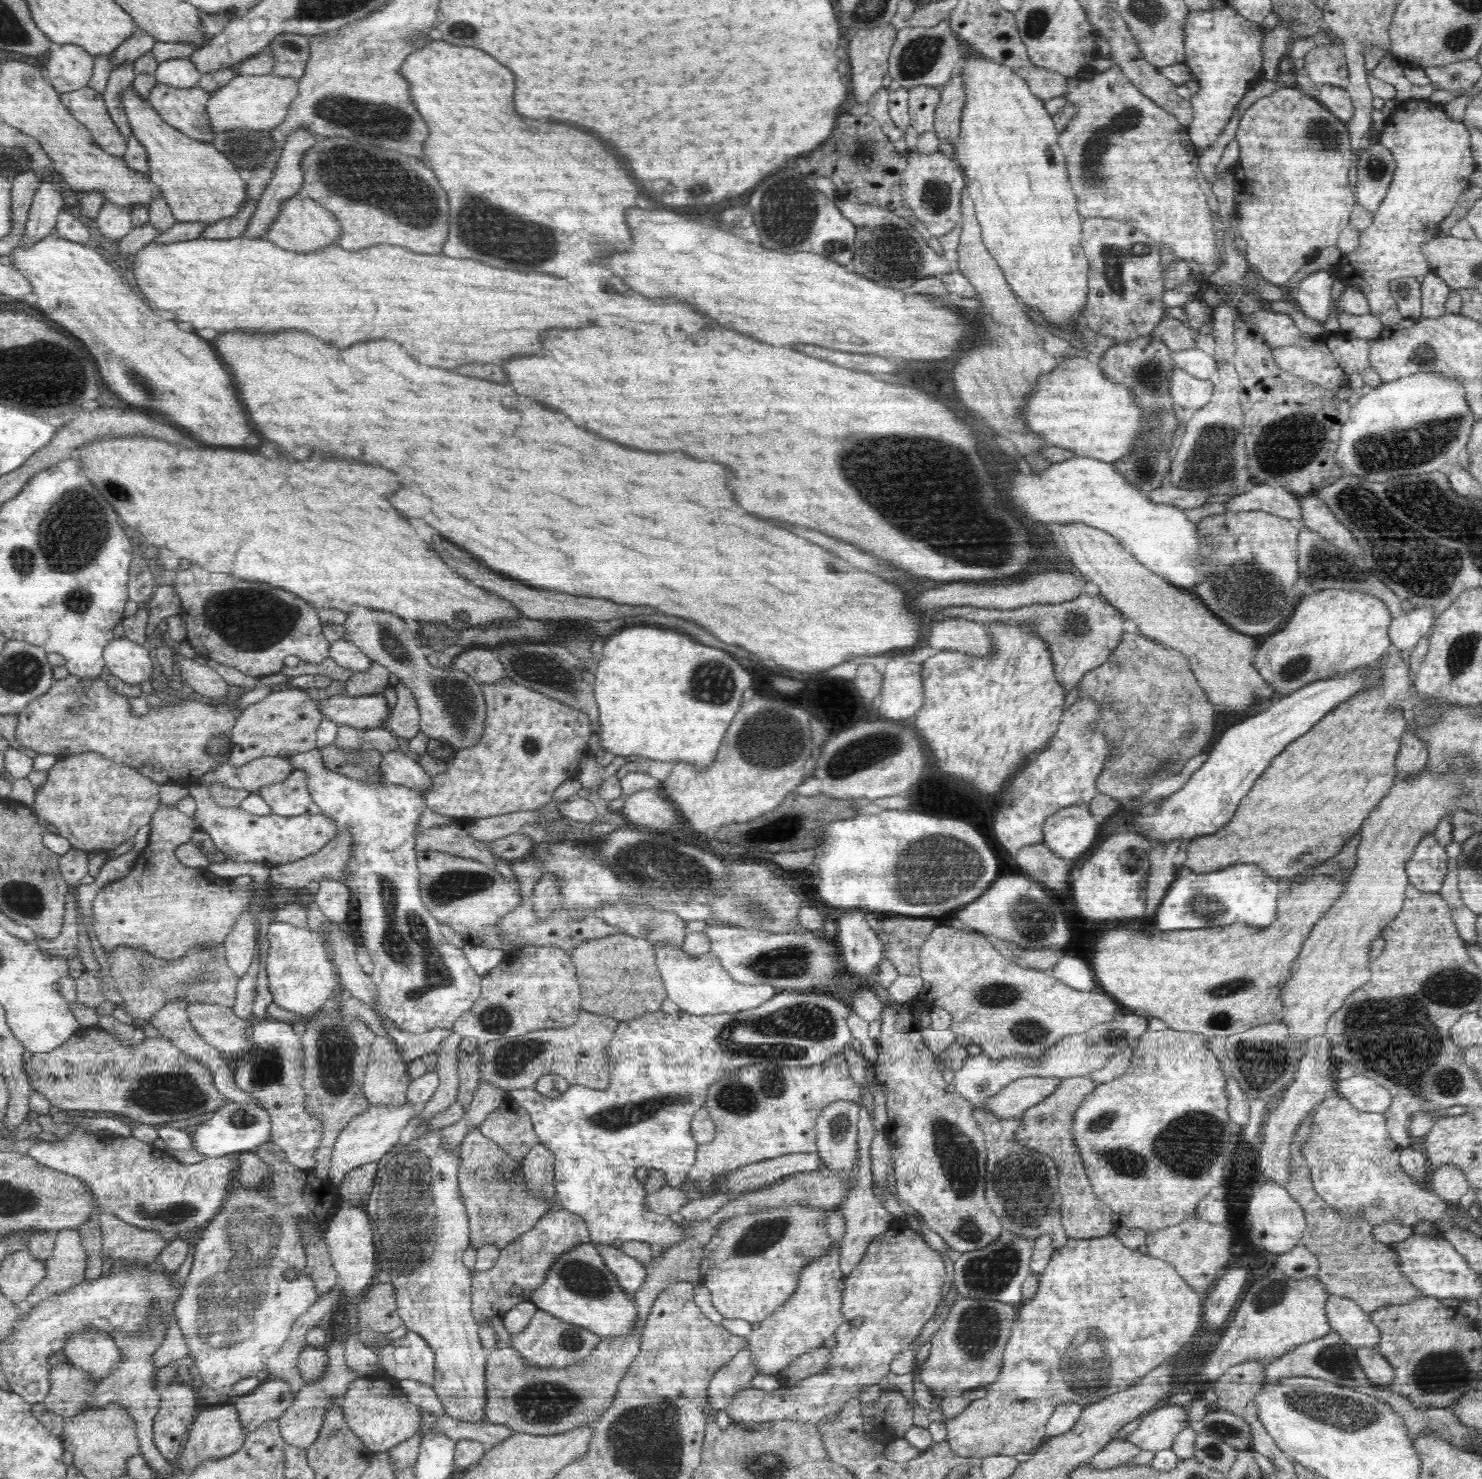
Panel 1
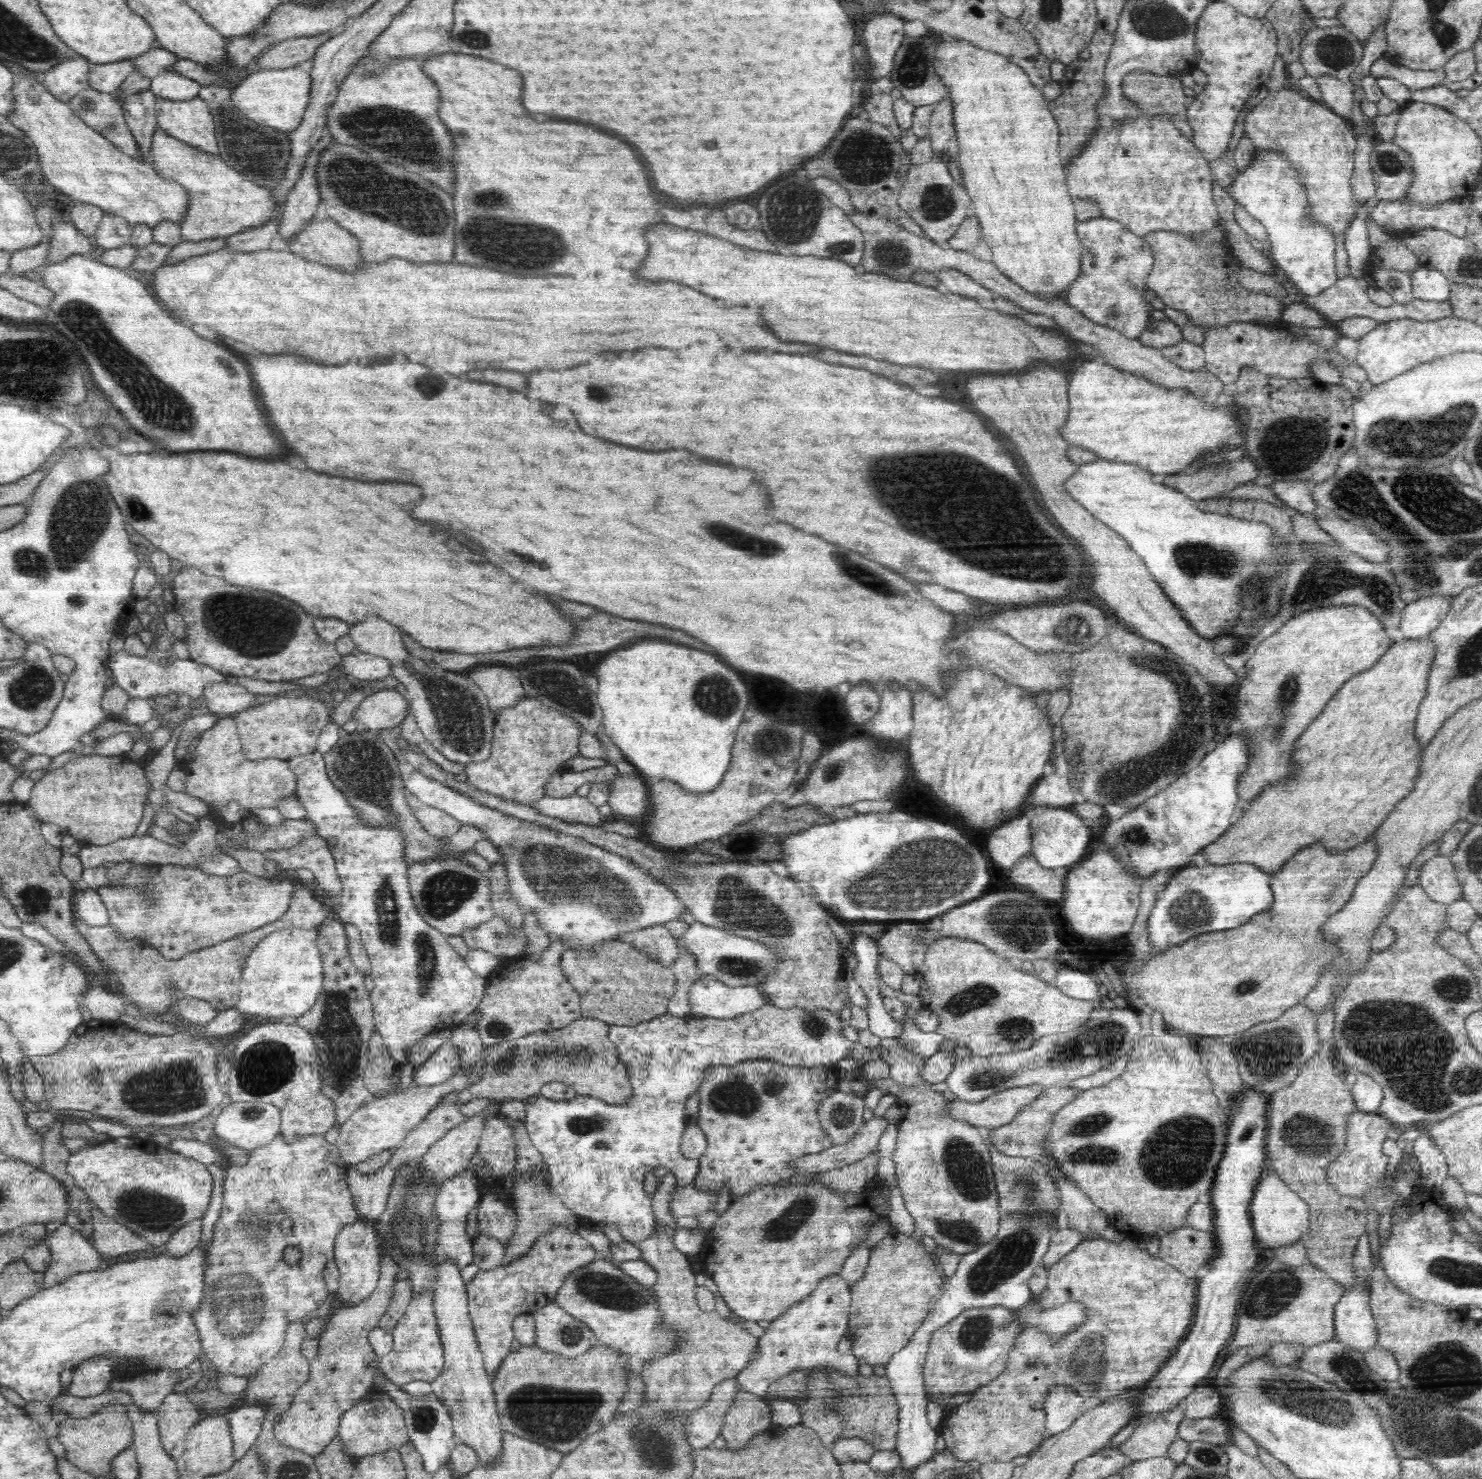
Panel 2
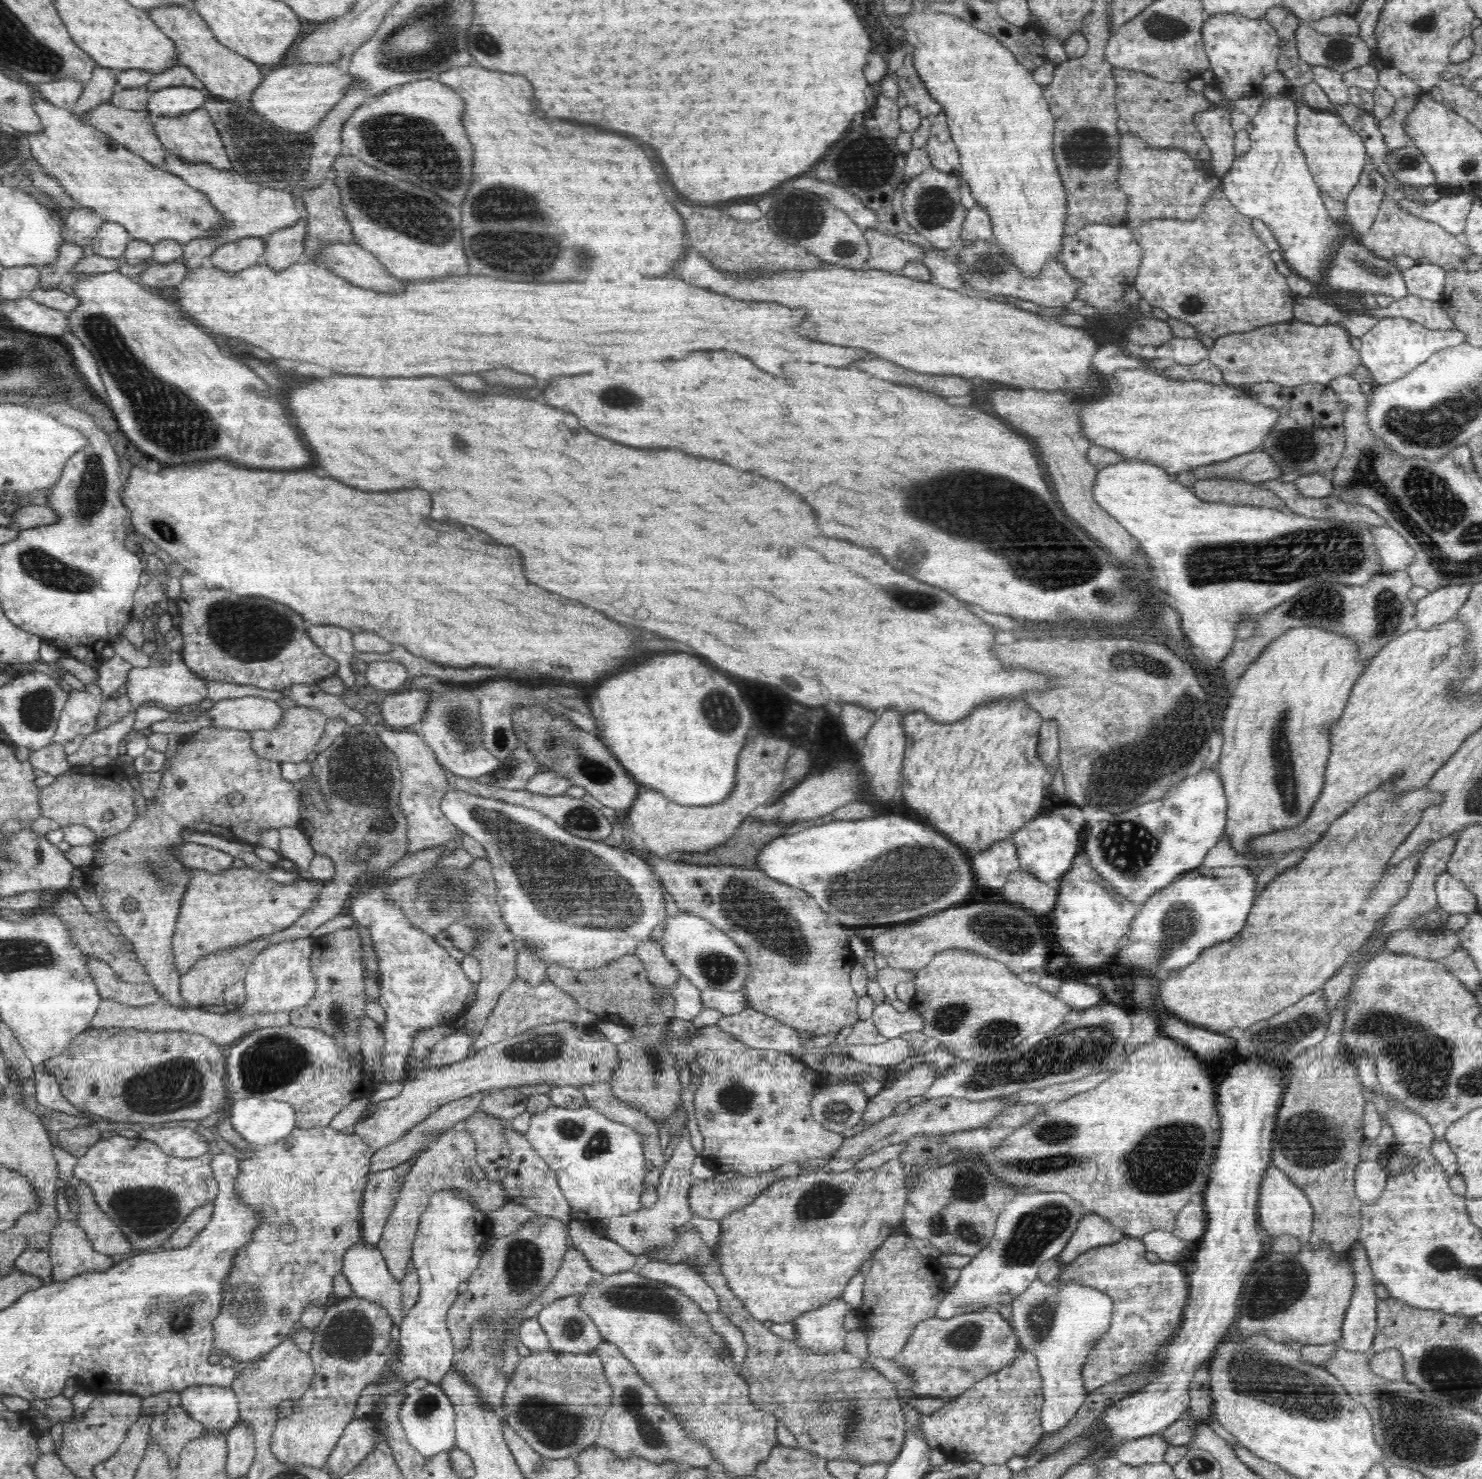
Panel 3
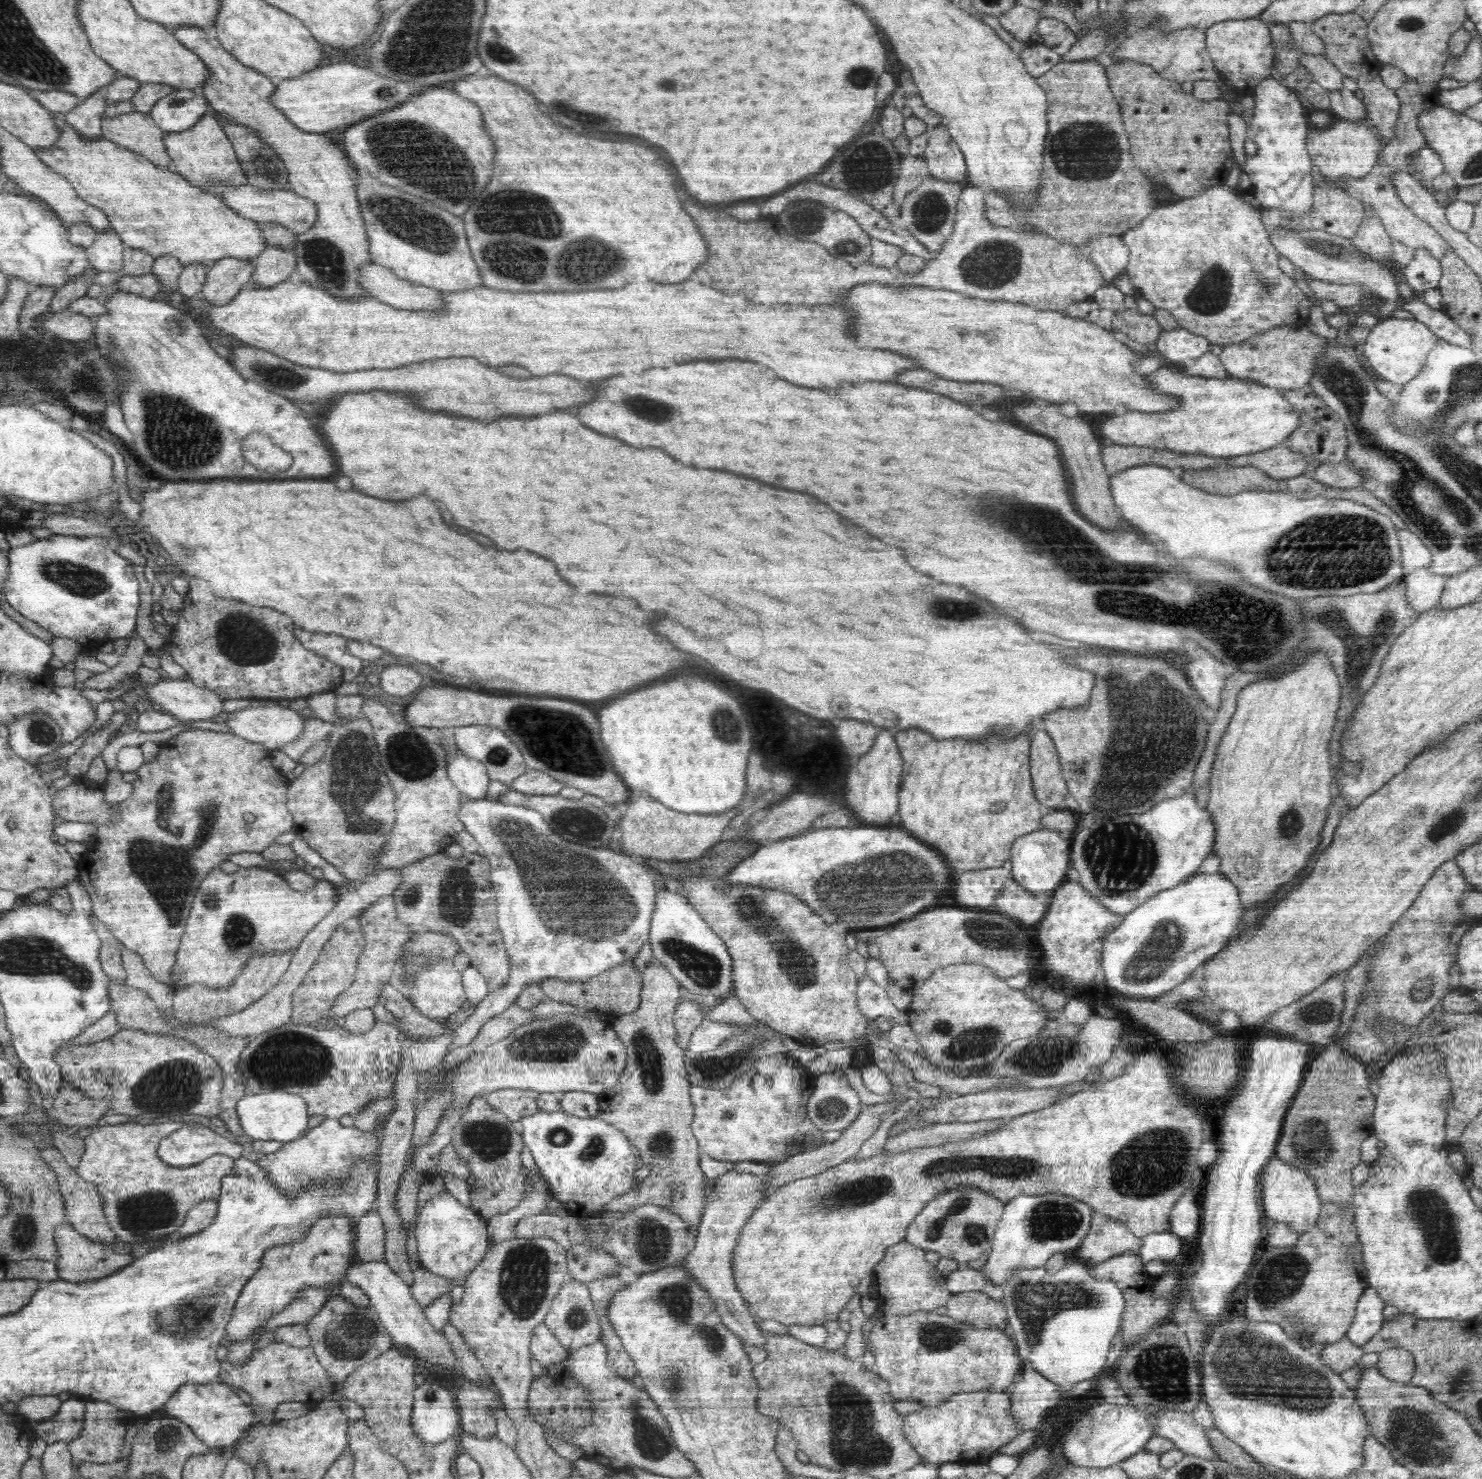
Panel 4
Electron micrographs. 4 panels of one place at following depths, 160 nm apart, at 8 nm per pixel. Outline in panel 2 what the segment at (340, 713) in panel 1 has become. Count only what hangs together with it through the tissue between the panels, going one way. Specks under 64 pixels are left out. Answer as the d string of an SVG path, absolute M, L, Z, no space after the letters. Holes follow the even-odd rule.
M385 689L368 695L351 714L367 730L390 729L400 724L407 715L409 700L395 689Z

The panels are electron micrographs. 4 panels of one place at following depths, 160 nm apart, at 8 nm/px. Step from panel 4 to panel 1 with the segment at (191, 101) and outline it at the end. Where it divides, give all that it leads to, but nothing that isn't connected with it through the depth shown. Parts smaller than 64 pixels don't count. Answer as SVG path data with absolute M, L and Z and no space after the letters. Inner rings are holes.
M188 58L170 59L161 62L154 75L158 83L176 88L196 87L201 77L198 67Z

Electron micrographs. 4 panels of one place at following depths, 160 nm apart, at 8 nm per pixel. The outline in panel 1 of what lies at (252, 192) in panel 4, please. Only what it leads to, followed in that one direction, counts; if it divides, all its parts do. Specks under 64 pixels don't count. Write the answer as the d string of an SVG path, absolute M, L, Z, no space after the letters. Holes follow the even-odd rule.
M132 85L122 91L121 105L131 128L131 136L146 149L148 177L161 190L177 222L203 222L208 226L239 211L247 199L245 172L236 168L212 144L190 138L170 126Z

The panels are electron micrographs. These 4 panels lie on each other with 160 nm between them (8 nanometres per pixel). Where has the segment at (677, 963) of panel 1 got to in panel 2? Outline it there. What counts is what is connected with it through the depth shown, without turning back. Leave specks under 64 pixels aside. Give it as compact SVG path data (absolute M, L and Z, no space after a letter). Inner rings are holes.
M701 975L688 988L690 1017L734 1018L767 1004L759 986L726 986L710 975Z

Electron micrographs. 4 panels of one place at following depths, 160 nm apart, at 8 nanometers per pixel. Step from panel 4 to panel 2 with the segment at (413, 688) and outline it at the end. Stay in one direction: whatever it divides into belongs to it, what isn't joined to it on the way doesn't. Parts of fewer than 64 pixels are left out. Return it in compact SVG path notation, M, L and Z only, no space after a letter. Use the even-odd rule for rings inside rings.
M356 652L341 655L344 672L363 681L382 680L392 674L391 664L382 657Z

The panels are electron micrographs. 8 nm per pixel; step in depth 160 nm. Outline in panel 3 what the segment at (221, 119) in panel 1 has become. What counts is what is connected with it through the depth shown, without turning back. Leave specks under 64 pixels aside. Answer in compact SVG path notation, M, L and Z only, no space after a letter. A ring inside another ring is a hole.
M348 59L340 63L283 65L272 69L252 91L251 108L255 115L277 127L309 136L354 81L359 80L349 73Z

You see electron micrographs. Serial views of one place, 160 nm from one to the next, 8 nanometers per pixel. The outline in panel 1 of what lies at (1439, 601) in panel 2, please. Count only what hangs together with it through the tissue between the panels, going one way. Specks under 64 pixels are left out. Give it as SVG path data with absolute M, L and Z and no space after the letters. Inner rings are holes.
M1415 607L1393 618L1388 628L1389 640L1398 651L1413 650L1420 638L1428 636L1434 624L1433 608Z

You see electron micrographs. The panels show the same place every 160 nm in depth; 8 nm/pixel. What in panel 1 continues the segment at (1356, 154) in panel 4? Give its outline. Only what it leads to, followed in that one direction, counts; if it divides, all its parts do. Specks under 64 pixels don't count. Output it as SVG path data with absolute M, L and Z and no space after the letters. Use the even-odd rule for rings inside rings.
M1279 85L1278 89L1268 96L1258 99L1252 106L1249 106L1244 112L1244 116L1240 119L1239 127L1235 133L1235 139L1239 144L1239 158L1234 165L1234 204L1235 213L1237 214L1238 232L1240 236L1247 242L1245 257L1249 270L1254 271L1268 282L1274 285L1283 286L1294 278L1294 274L1308 262L1312 262L1314 258L1323 248L1336 245L1341 232L1349 224L1349 218L1355 204L1355 196L1353 195L1352 182L1348 182L1348 176L1352 178L1354 169L1353 152L1351 145L1350 133L1347 124L1340 121L1335 114L1332 114L1324 105L1317 99L1304 94L1297 87L1285 87Z

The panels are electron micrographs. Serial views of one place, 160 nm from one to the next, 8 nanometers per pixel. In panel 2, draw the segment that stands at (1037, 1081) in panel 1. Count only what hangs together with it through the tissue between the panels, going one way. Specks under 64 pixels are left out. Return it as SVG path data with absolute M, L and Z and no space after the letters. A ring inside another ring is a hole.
M1038 1084L1017 1086L991 1094L978 1102L968 1102L958 1098L950 1102L948 1113L956 1119L972 1123L980 1129L994 1129L1012 1122L1016 1114L1036 1100L1045 1087Z

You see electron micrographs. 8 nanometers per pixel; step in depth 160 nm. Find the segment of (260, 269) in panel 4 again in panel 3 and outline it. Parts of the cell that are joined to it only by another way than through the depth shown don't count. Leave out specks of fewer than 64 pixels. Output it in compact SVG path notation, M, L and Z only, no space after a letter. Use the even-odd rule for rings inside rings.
M304 216L292 226L275 230L265 240L265 251L262 263L270 269L280 272L291 264L304 259L304 238L308 232L308 221Z

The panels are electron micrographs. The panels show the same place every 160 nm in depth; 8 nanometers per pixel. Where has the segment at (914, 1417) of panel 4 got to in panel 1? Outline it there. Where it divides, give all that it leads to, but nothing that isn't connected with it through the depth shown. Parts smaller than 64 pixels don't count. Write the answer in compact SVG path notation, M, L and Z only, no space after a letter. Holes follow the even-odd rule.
M1114 1234L1104 1235L1091 1239L1069 1239L1068 1244L1053 1252L1048 1266L1039 1273L1040 1284L1032 1300L1023 1301L1018 1307L1017 1322L1012 1325L1010 1340L1006 1344L1003 1355L1003 1366L998 1378L993 1383L986 1385L986 1396L971 1401L965 1410L954 1416L952 1420L945 1420L947 1428L947 1441L956 1455L964 1458L972 1456L985 1459L989 1456L1004 1455L1015 1456L1034 1452L1048 1437L1046 1424L1058 1405L1066 1402L1076 1402L1083 1408L1092 1403L1100 1402L1111 1394L1126 1390L1135 1385L1145 1374L1166 1362L1170 1357L1174 1358L1182 1346L1189 1342L1190 1338L1201 1328L1203 1320L1203 1298L1186 1283L1169 1263L1150 1255L1144 1255L1137 1249L1124 1246Z

